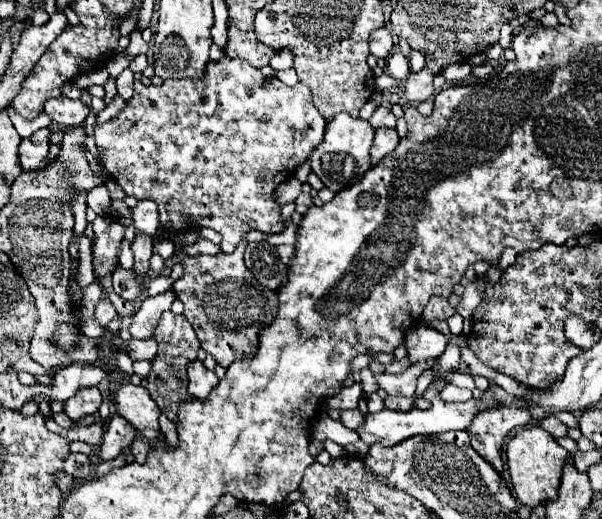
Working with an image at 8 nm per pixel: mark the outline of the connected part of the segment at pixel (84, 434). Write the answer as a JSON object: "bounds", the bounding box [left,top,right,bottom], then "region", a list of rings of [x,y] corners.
{"bounds":[45,418,103,446],"region":[[[47,418],[47,420],[45,420],[45,426],[47,426],[49,430],[53,430],[55,434],[63,436],[67,442],[79,440],[79,442],[85,442],[85,444],[89,444],[89,446],[99,444],[99,442],[101,442],[101,436],[103,436],[103,424],[99,424],[99,422],[95,422],[95,424],[91,424],[91,426],[73,426],[73,428],[67,430],[67,428],[57,426],[53,418]]]}

